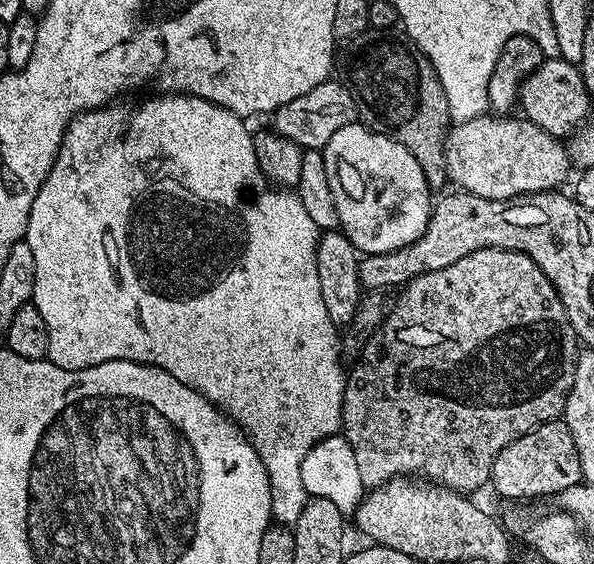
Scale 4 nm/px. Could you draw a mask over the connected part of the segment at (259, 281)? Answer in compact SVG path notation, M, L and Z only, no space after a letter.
M169 94L159 95L161 98L148 98L137 106L120 106L121 104L109 104L98 110L88 110L84 114L77 114L68 126L67 132L60 145L58 156L46 176L46 180L38 188L38 196L34 196L34 208L32 220L28 224L26 240L30 244L30 252L34 252L34 292L31 305L42 312L42 320L46 320L46 328L50 336L48 345L48 361L58 364L67 370L81 370L87 366L97 366L110 360L128 360L142 362L146 366L160 366L166 372L175 374L178 380L185 382L190 388L194 388L206 400L210 400L215 406L224 411L245 434L249 442L258 452L262 464L266 468L266 476L270 480L272 489L272 518L277 523L291 528L296 525L298 516L302 516L302 508L306 508L310 497L310 486L306 481L304 461L310 451L323 440L341 433L344 421L342 420L342 400L344 399L344 384L346 370L341 361L341 347L338 345L338 327L330 320L326 312L326 304L322 304L322 287L318 285L318 260L316 259L316 245L320 239L321 231L317 230L314 220L310 220L306 208L302 208L302 200L296 193L288 188L277 188L271 185L264 173L258 168L258 156L254 156L254 144L252 143L253 131L244 127L245 119L241 115L222 108L217 103L205 98L195 98L193 94Z

